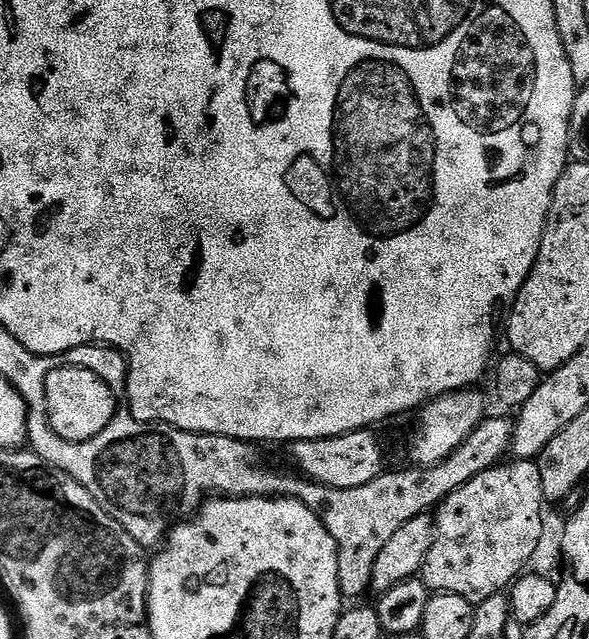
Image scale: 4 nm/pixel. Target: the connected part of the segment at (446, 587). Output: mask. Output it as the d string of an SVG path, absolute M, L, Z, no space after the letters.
M505 460L487 472L479 472L479 476L467 480L436 507L433 543L419 575L421 581L430 592L458 594L474 604L502 593L526 573L525 565L536 556L545 534L545 509L547 503L536 461Z

